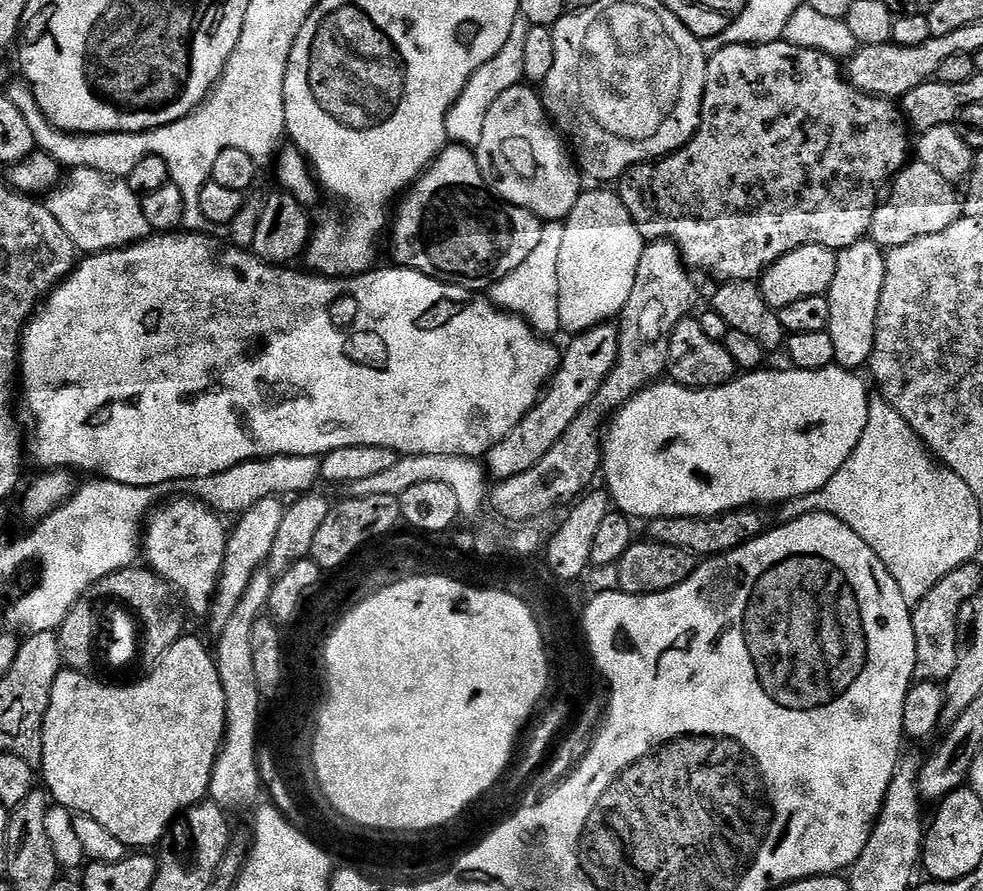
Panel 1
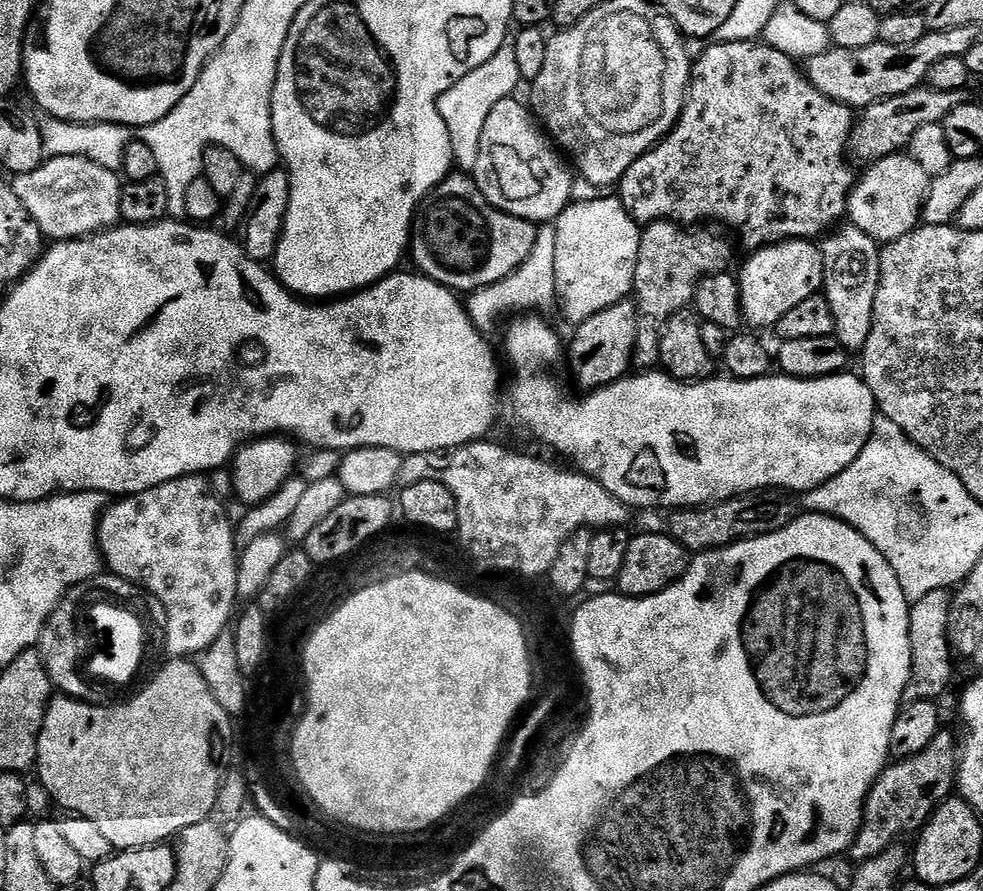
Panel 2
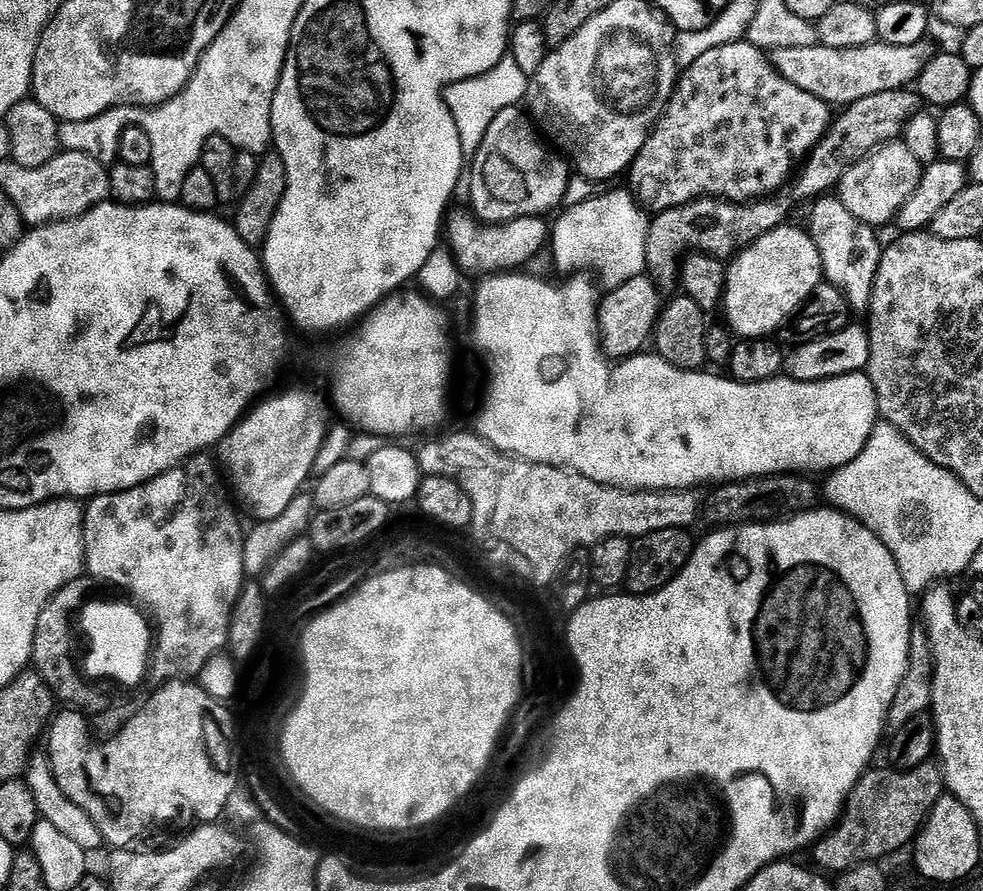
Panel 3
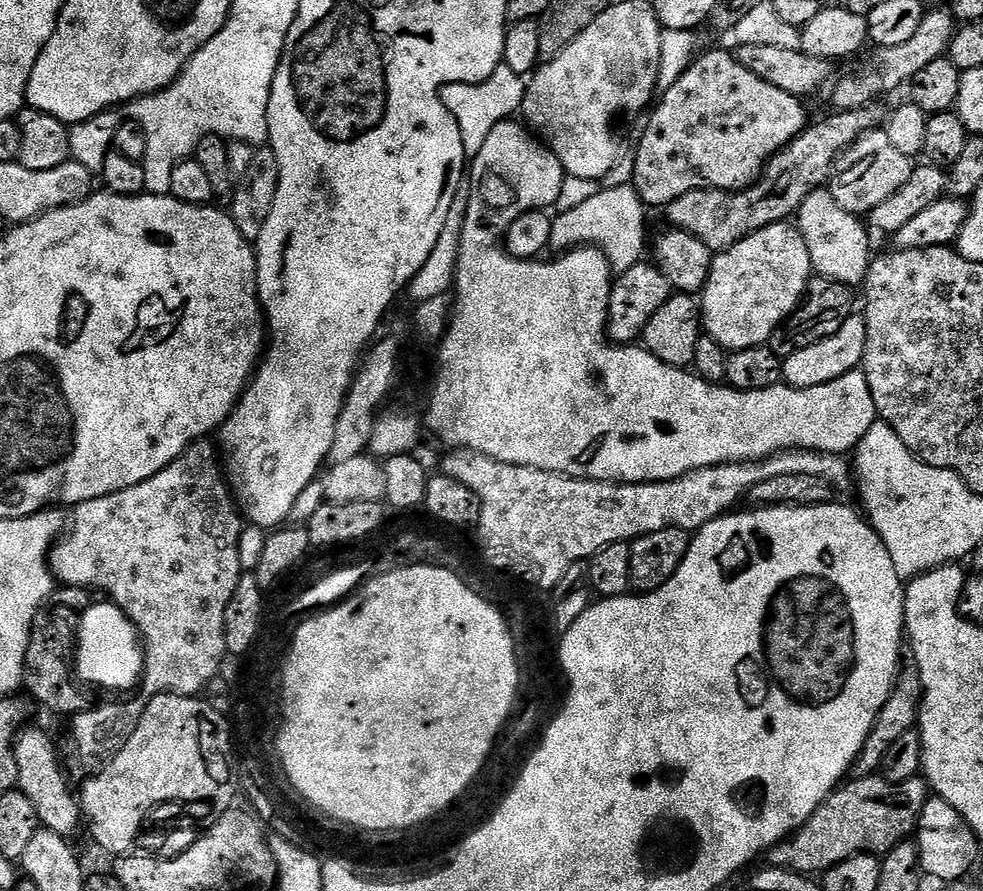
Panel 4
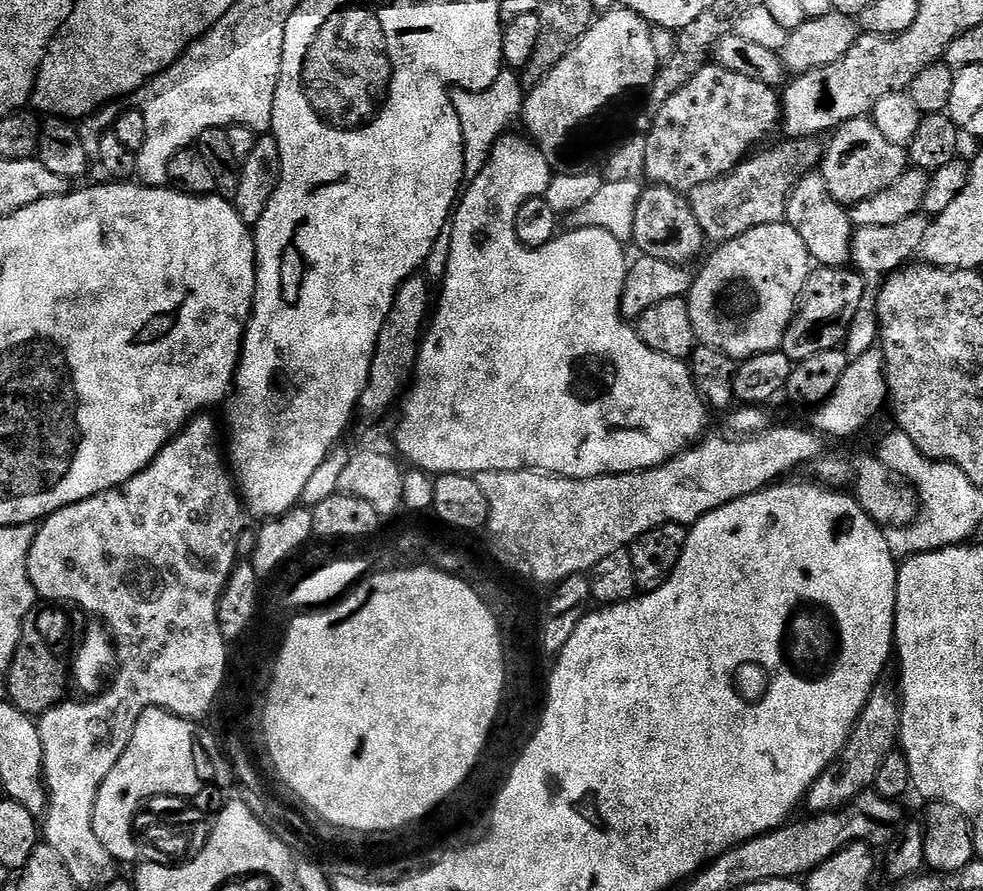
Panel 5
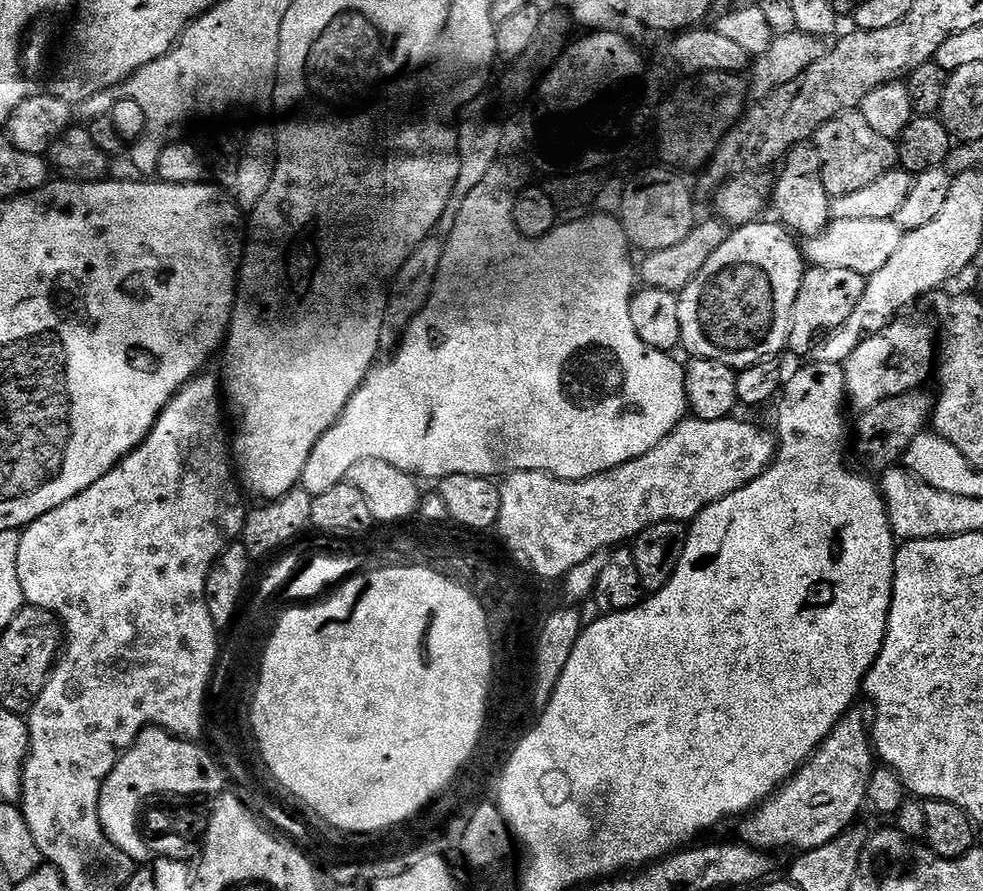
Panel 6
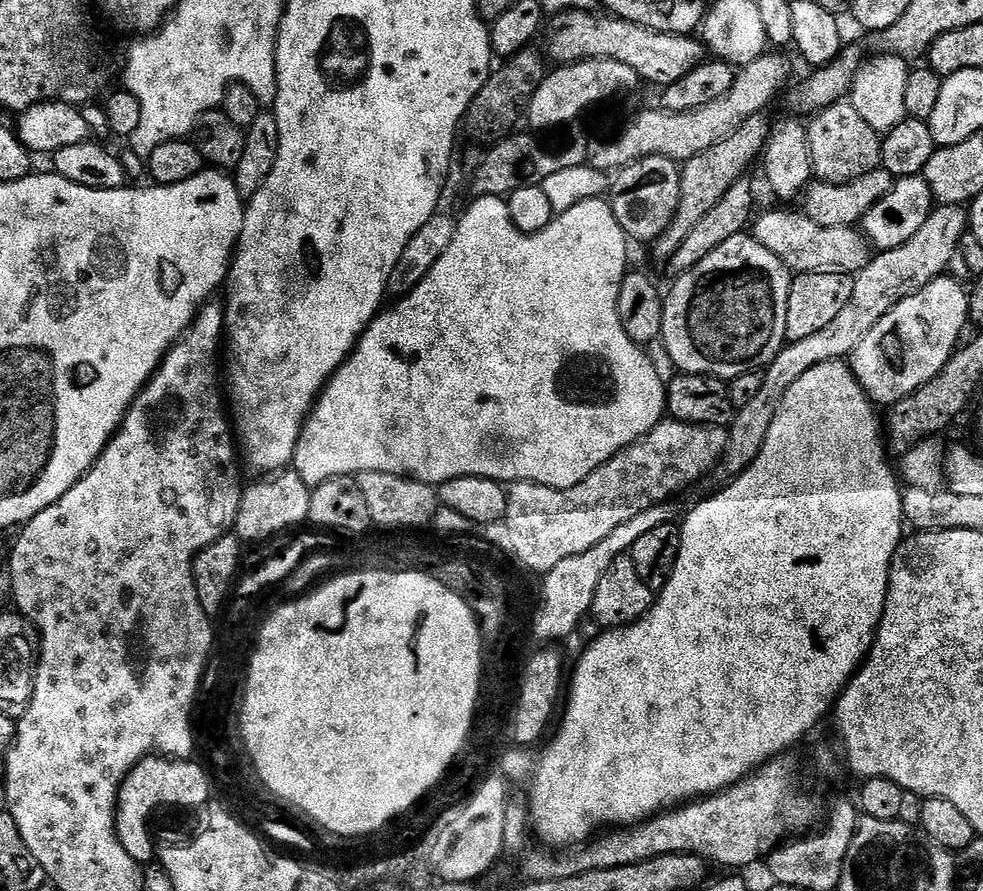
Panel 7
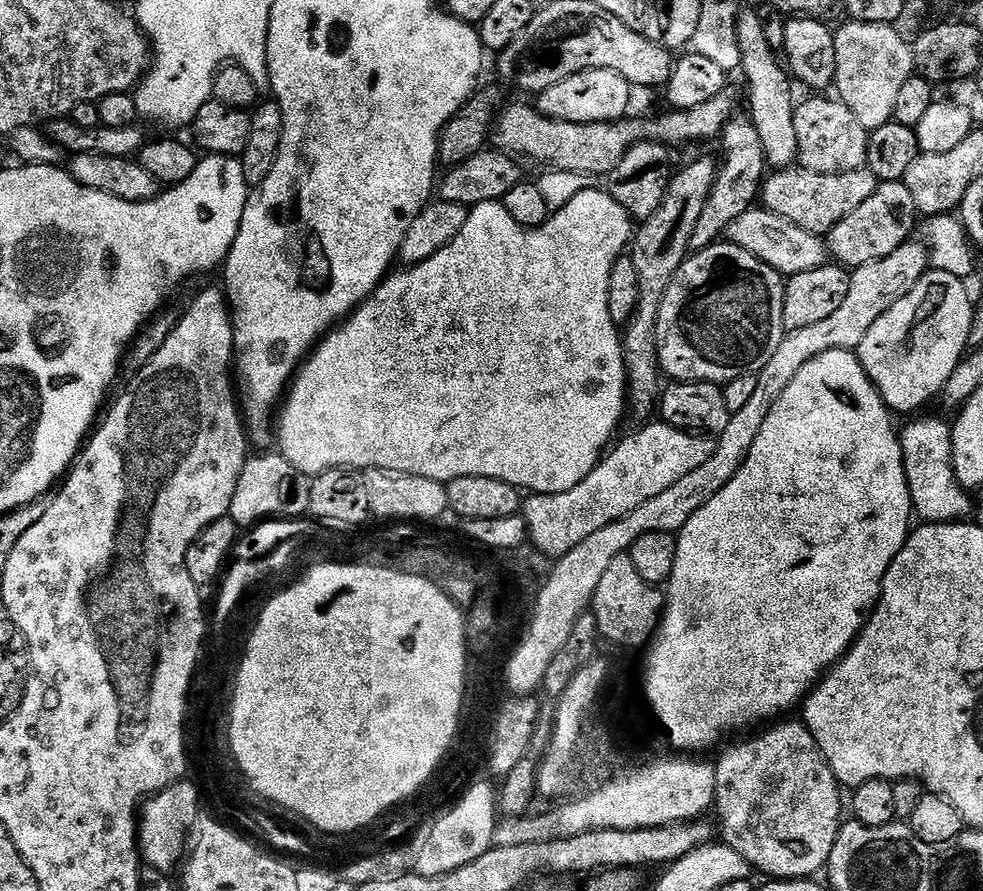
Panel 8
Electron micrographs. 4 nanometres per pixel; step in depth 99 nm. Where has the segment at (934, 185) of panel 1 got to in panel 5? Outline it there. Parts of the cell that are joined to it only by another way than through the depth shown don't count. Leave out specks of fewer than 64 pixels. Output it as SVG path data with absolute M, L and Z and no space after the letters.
M871 118L846 122L831 133L829 140L832 141L823 149L818 171L826 178L826 190L834 194L839 204L851 206L882 194L886 186L894 186L910 167L905 145L887 140Z

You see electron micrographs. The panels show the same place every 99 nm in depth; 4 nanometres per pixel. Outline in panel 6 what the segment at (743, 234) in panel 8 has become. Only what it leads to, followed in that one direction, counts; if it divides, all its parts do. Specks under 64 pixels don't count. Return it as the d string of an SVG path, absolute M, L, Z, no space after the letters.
M847 219L832 220L828 229L805 239L802 244L804 259L813 268L826 270L854 270L854 274L862 274L865 278L878 274L886 261L902 246L905 231L900 228L895 219Z

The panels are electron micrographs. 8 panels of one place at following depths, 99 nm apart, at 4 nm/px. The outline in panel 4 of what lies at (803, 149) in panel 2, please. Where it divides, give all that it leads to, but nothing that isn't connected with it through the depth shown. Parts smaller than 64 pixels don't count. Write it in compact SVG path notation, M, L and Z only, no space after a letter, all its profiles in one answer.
M731 51L708 52L693 59L682 78L678 78L670 90L663 92L659 100L651 109L652 117L640 136L630 179L631 187L649 209L663 209L696 188L741 192L752 187L763 177L769 160L791 140L798 138L810 120L804 113L805 101L801 97L786 94L786 90L778 90L778 86L770 86L770 82L762 82L762 78L758 78L758 74L750 74L750 70L746 70Z

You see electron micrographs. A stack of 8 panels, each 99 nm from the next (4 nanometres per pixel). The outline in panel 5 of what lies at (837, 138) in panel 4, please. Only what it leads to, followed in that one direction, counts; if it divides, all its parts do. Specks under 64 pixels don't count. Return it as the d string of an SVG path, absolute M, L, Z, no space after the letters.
M807 136L806 138L791 138L783 141L785 144L776 144L769 152L749 155L740 161L732 172L727 172L722 178L714 182L702 182L702 186L694 186L692 192L687 193L690 206L694 210L694 218L698 218L698 226L702 226L705 241L719 246L754 230L758 226L779 224L785 219L788 210L788 199L792 187L802 178L817 171L822 159L822 144L819 139Z

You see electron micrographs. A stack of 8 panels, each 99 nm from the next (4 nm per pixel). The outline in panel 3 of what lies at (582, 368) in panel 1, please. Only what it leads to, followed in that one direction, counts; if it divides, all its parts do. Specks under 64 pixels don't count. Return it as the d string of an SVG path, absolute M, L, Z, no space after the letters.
M641 274L630 278L630 282L622 282L622 286L605 291L598 304L598 337L599 350L609 361L619 362L627 360L629 356L639 356L649 347L656 330L656 318L660 315L662 307L658 289L647 275Z

